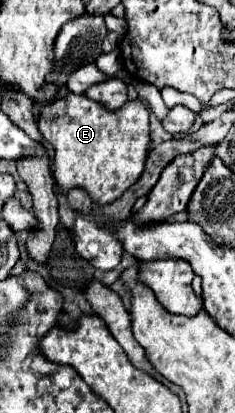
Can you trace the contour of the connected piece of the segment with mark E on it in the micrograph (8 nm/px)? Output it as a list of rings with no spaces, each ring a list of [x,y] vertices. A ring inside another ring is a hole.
[[[68,93],[42,109],[38,127],[46,143],[54,149],[52,175],[62,195],[78,187],[98,205],[108,205],[132,187],[146,163],[146,145],[150,141],[150,111],[142,101],[128,101],[120,111],[108,111],[86,95]]]

